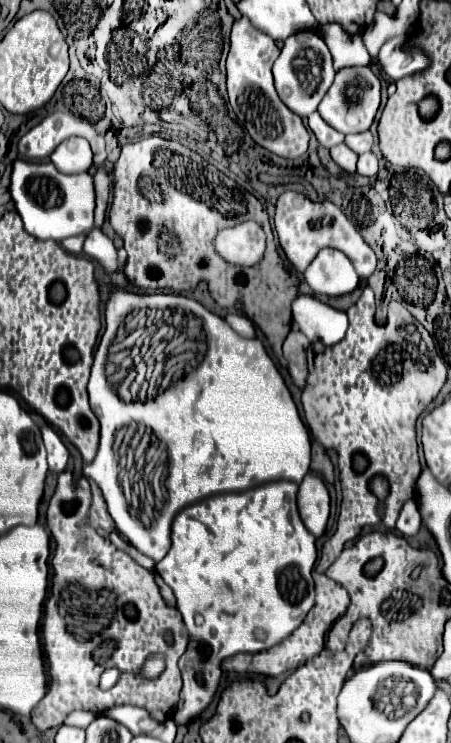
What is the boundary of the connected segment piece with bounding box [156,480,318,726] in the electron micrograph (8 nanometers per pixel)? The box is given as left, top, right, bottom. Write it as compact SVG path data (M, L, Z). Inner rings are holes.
M288 480L266 482L254 490L250 488L246 492L230 492L204 498L184 508L176 516L172 524L172 548L164 556L164 560L156 564L156 572L172 588L178 610L184 618L192 642L194 644L204 642L212 650L206 664L200 664L196 646L190 646L188 652L180 658L183 686L180 692L180 706L177 706L173 714L177 726L182 724L186 726L188 722L198 718L202 710L212 702L212 696L220 680L220 662L224 658L234 656L238 652L262 652L272 648L274 644L280 644L302 624L302 620L314 606L316 592L312 568L318 556L314 544L316 538L306 530L306 526L298 516L296 492L298 492L296 482ZM196 612L204 616L204 622L200 626L194 622ZM194 674L202 674L204 684L192 680Z

